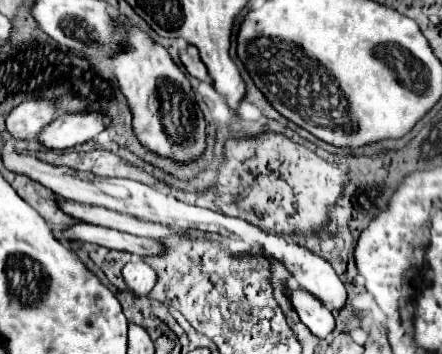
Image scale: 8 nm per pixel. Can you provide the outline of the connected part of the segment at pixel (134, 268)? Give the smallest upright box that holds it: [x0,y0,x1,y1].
[123,258,155,296]

